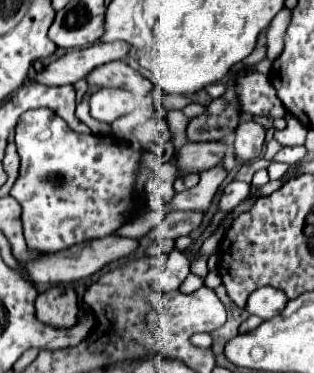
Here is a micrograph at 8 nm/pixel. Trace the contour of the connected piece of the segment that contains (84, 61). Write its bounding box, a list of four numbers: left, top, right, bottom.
[36,42,130,86]

